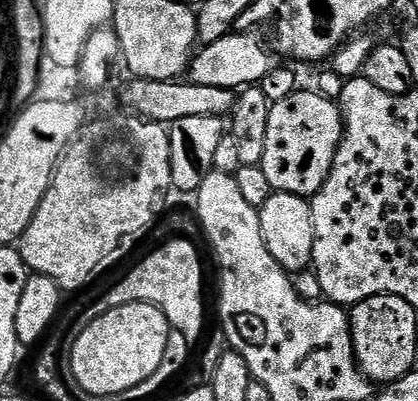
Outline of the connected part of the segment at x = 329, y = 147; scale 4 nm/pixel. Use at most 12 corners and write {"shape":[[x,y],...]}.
{"shape":[[318,90],[271,105],[261,166],[310,198],[331,173],[343,113]]}

